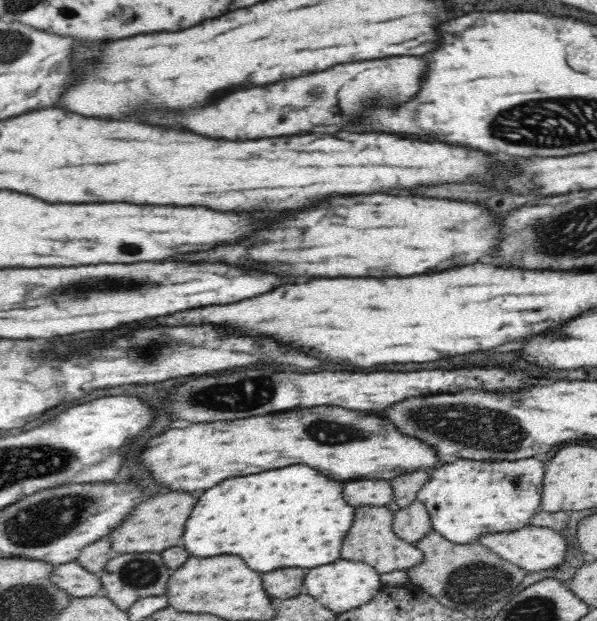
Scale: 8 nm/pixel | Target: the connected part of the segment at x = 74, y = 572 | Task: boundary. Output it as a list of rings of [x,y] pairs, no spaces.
[[[77,561],[58,565],[51,581],[69,596],[88,598],[104,594],[103,584],[99,574],[84,569]]]

